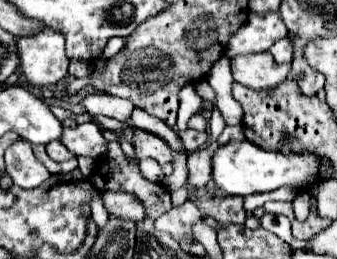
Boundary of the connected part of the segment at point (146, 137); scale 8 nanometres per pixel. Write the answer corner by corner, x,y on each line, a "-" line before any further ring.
134,128
132,144
134,144
136,154
138,154
140,160
142,158
154,158
158,164
164,164
164,162
170,162
172,160
170,146
162,138
158,138
156,134
152,134
152,132

